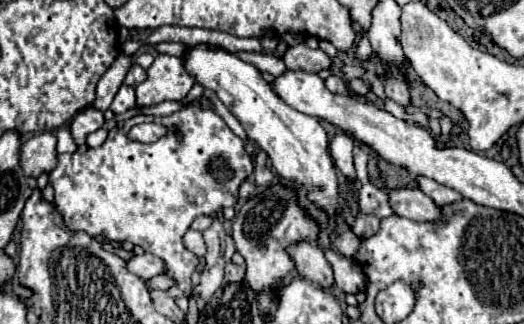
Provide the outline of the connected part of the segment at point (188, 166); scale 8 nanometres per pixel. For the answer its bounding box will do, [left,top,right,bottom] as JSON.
[50,104,254,298]

